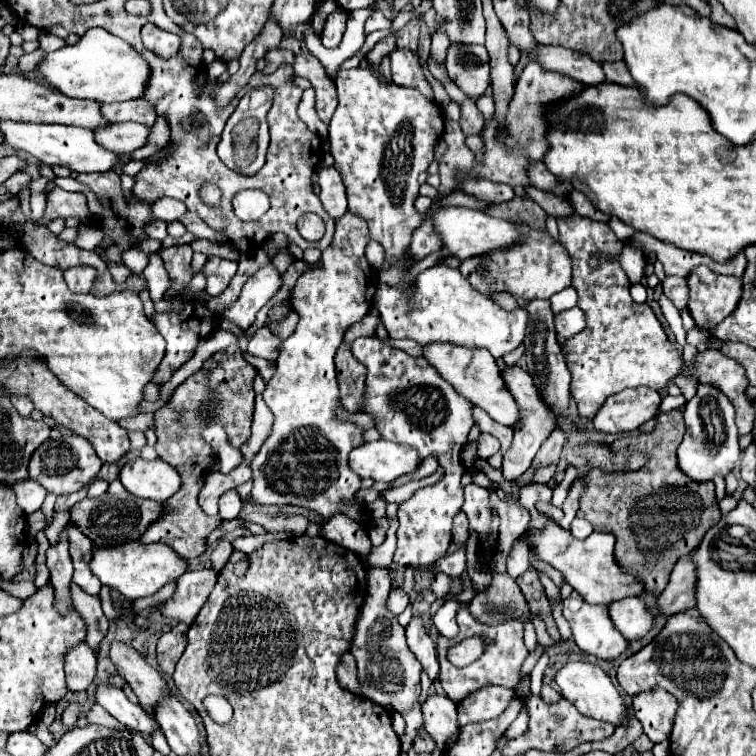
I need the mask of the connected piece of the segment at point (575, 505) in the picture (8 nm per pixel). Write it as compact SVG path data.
M579 479L571 489L569 489L569 493L567 493L567 499L565 499L565 503L563 503L563 519L559 521L559 525L563 527L563 529L569 529L571 527L571 521L575 519L575 513L577 513L579 509L579 497L581 497L581 493L583 493L583 479Z

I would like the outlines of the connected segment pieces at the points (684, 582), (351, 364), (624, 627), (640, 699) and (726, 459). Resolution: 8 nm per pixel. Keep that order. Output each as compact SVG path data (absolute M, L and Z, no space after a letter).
M685 555L675 565L667 589L659 595L659 609L667 617L695 607L695 563L691 555Z
M341 343L335 357L337 379L341 389L341 403L349 413L363 411L363 393L365 393L365 377L367 369L359 363L351 353L351 343Z
M627 597L627 599L621 599L619 603L611 603L609 611L615 627L629 641L645 637L653 627L655 615L639 597Z
M663 689L645 691L633 697L633 715L639 719L645 735L653 743L669 739L675 711L677 711L675 697L667 695L667 691Z
M699 385L697 395L687 401L685 407L685 437L677 449L677 465L679 469L693 481L703 483L703 481L713 481L715 475L727 477L737 459L739 459L739 443L737 443L737 425L735 425L735 413L731 401L717 391L711 385Z

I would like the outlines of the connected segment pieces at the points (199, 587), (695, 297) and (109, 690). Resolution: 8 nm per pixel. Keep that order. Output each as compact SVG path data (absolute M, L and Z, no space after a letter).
M213 569L187 571L177 579L177 589L165 603L159 603L157 609L163 617L191 625L205 605L209 593L213 591L217 573Z
M705 265L691 271L687 285L691 289L689 313L703 331L713 331L727 315L731 315L743 295L743 281L739 277L713 273Z
M99 685L97 689L97 703L105 707L119 723L123 723L127 729L141 733L143 737L151 737L157 729L159 723L153 719L149 713L145 713L143 707L131 703L127 695L111 685Z

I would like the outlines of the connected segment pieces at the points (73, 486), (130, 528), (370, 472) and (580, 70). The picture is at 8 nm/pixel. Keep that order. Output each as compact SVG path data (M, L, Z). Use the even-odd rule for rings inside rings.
M65 433L59 441L49 439L35 451L29 463L29 477L55 495L69 495L79 491L83 485L91 483L97 477L101 465L103 461L97 457L97 453L93 451L91 443L87 443L87 439L75 433Z
M113 481L109 485L109 491L101 497L99 503L79 503L79 507L83 507L83 515L87 513L89 521L101 521L103 525L79 525L79 529L93 541L93 545L97 547L113 547L113 545L123 545L129 541L139 541L141 535L147 531L147 527L155 521L159 521L165 513L169 513L169 505L167 503L157 503L157 501L147 501L147 499L139 499L135 495L131 495L129 491L125 491L121 487L121 481ZM115 523L115 525L111 525ZM89 529L89 531L87 531Z
M381 439L351 451L349 463L363 479L371 477L375 481L393 481L401 475L413 473L421 465L421 457L417 449L409 445Z
M539 47L535 61L541 63L545 69L573 75L573 79L585 85L599 85L607 81L601 63L593 61L587 53L581 51L571 51L563 47Z

